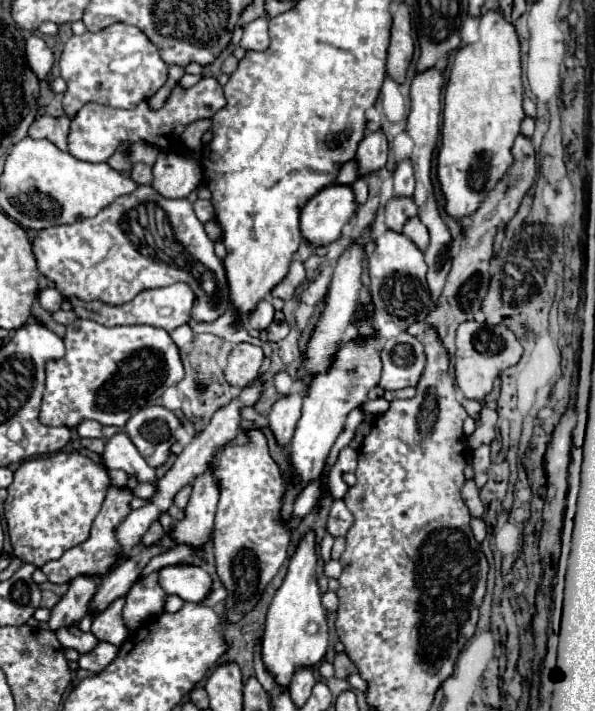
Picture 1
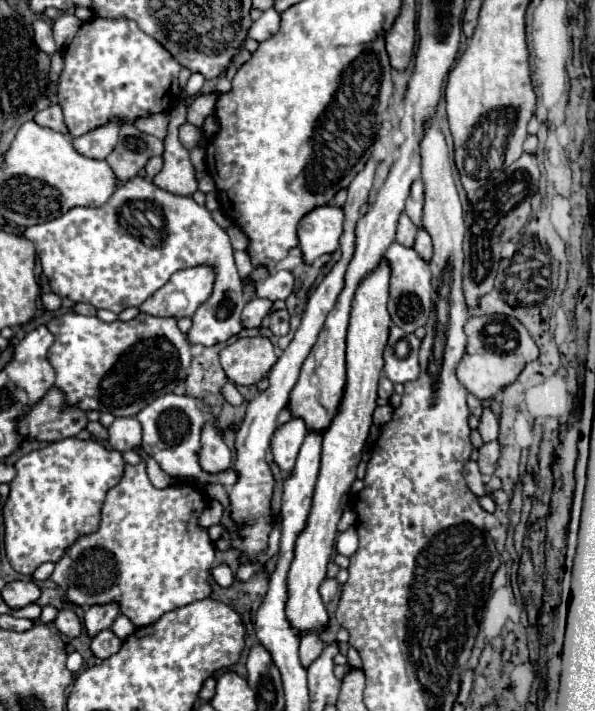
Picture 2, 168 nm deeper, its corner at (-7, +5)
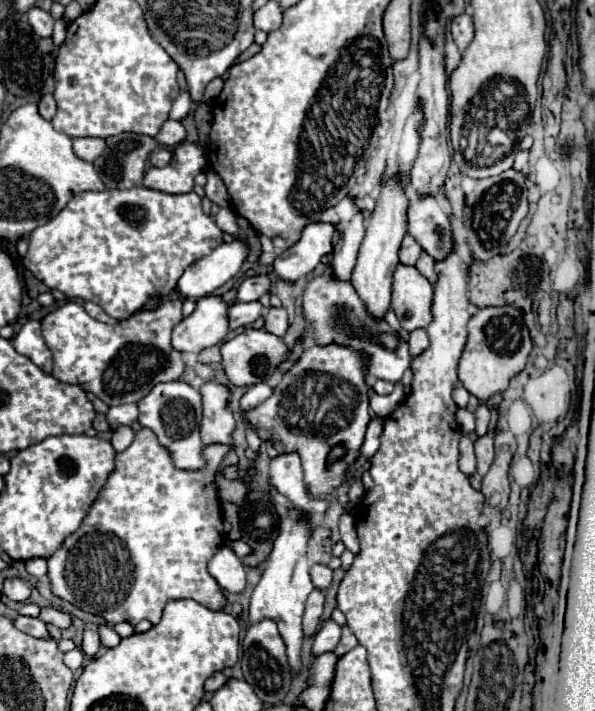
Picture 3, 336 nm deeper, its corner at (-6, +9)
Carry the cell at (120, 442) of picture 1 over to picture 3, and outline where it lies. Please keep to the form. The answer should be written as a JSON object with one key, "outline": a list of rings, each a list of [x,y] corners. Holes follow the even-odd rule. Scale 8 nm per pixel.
{"outline":[[[119,404],[119,406],[111,406],[107,412],[107,422],[111,424],[111,428],[117,428],[119,424],[131,426],[137,420],[139,412],[137,412],[137,404]]]}

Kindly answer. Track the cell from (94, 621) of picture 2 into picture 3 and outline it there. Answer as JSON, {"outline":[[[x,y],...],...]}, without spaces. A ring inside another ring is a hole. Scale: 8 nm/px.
{"outline":[[[87,624],[85,626],[85,634],[83,634],[83,652],[89,660],[95,658],[95,654],[99,652],[99,634],[97,634],[97,626],[95,624]]]}

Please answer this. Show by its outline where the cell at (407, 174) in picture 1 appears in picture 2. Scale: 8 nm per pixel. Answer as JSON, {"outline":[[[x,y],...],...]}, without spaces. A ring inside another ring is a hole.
{"outline":[[[414,180],[410,186],[410,196],[406,198],[406,214],[412,218],[412,222],[422,228],[420,216],[422,216],[422,204],[424,204],[424,184],[422,180]]]}

